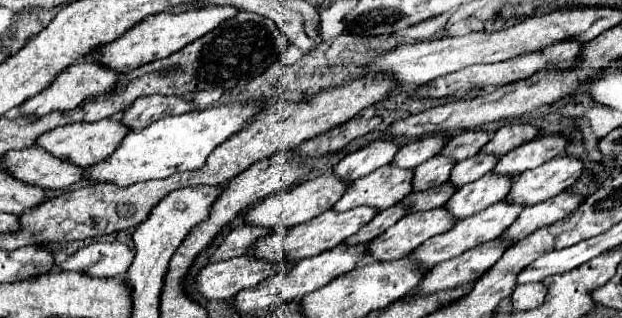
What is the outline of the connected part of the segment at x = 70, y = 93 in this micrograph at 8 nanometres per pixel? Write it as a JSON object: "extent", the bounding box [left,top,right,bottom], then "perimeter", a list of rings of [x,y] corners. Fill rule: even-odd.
{"extent":[20,57,118,117],"perimeter":[[[84,57],[80,63],[74,63],[68,69],[64,69],[64,73],[58,73],[52,79],[52,85],[48,85],[48,89],[44,89],[36,97],[30,97],[28,101],[24,101],[20,105],[20,111],[26,113],[26,115],[40,117],[40,115],[48,115],[52,111],[68,111],[68,109],[74,109],[84,99],[88,99],[92,95],[100,95],[104,91],[110,91],[114,87],[116,79],[118,79],[118,73],[114,73],[114,71],[98,65],[92,57]]]}

